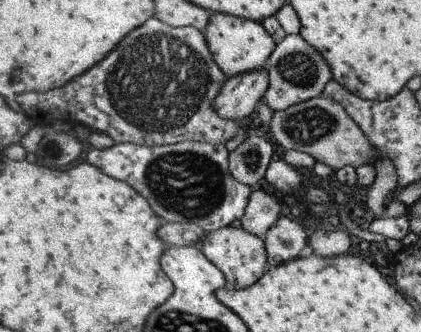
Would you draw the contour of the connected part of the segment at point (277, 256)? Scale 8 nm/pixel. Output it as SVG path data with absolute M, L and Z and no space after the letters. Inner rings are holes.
M283 216L269 228L263 240L269 267L295 260L309 244L304 224Z

